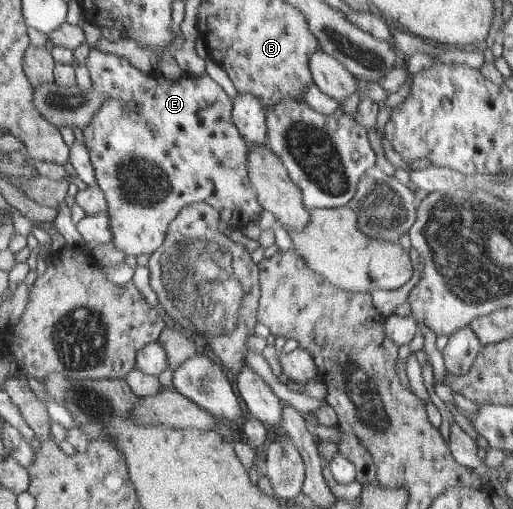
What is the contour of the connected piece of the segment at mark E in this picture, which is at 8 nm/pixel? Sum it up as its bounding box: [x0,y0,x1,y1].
[83,48,264,256]

